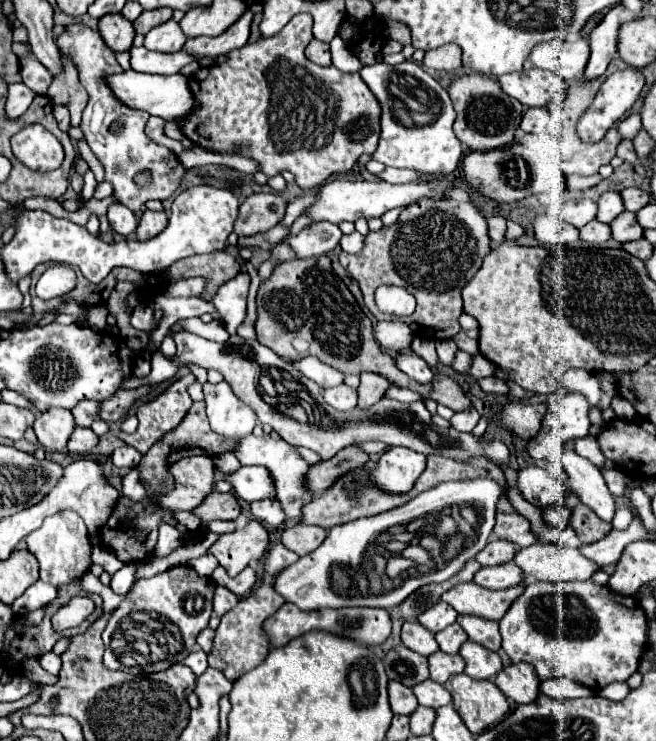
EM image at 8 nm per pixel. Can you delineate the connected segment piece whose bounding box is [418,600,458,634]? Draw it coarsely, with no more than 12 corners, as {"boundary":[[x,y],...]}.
{"boundary":[[440,600],[418,616],[430,632],[444,630],[458,618],[450,604]]}

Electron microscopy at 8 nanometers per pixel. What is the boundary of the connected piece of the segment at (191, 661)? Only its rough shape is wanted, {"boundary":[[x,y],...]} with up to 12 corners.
{"boundary":[[194,650],[184,664],[192,668],[196,676],[208,668],[206,652]]}

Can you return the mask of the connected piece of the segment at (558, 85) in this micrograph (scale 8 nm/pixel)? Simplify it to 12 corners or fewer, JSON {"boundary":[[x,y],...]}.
{"boundary":[[534,68],[498,78],[502,90],[524,106],[546,106],[566,94],[550,70]]}

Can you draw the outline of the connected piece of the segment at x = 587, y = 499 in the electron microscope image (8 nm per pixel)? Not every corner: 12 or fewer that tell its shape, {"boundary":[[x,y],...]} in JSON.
{"boundary":[[564,446],[558,462],[580,502],[612,522],[614,500],[602,472]]}

